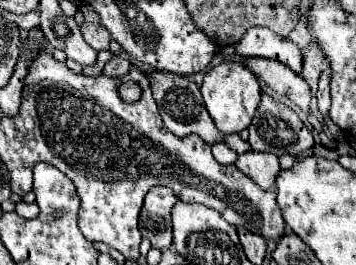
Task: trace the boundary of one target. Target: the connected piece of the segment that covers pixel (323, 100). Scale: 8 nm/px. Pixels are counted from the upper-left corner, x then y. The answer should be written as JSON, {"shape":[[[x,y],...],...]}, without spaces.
{"shape":[[[324,69],[322,77],[320,77],[320,87],[318,87],[318,93],[316,93],[318,109],[320,109],[322,117],[328,117],[328,111],[330,111],[330,85],[328,85],[328,77],[330,77],[330,69]]]}

